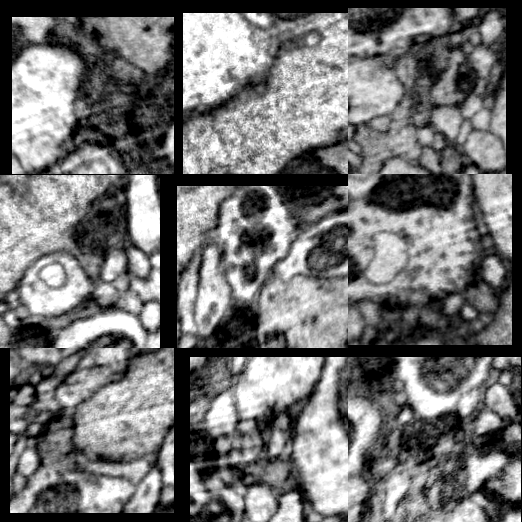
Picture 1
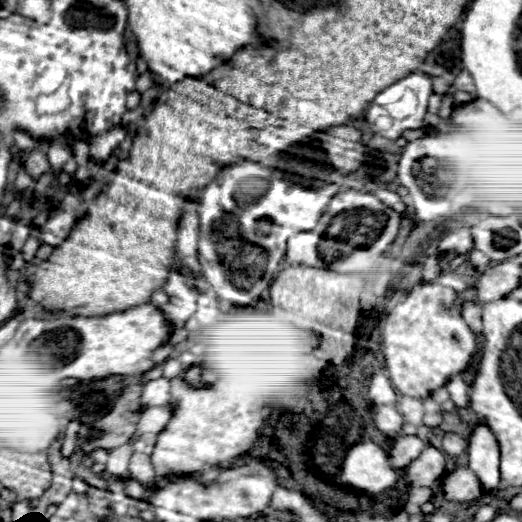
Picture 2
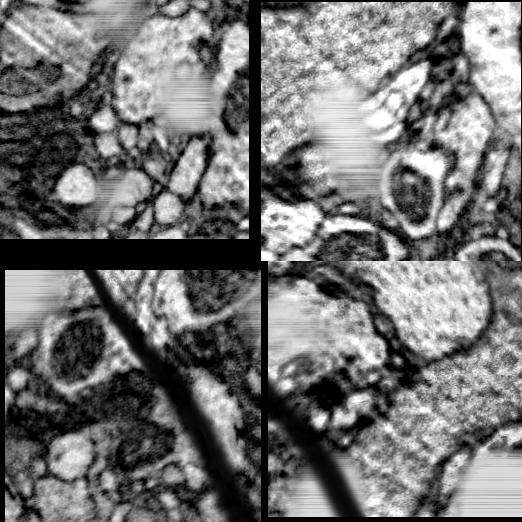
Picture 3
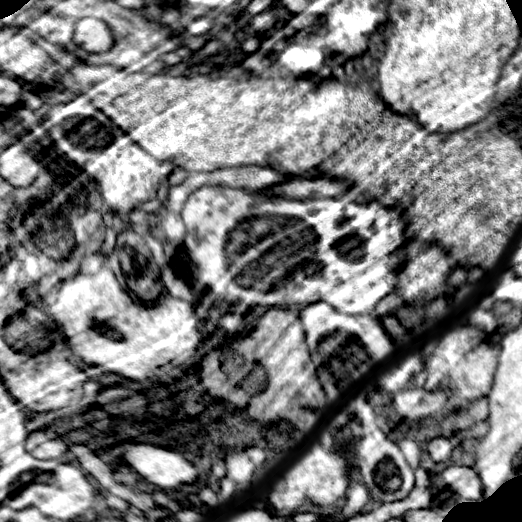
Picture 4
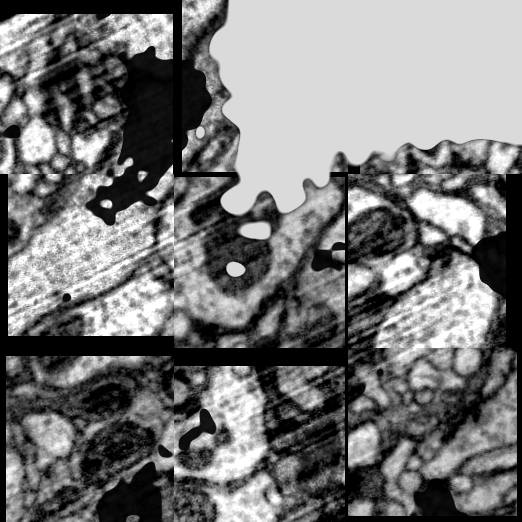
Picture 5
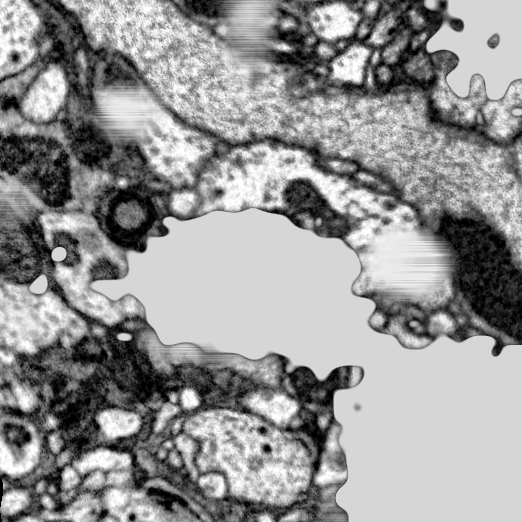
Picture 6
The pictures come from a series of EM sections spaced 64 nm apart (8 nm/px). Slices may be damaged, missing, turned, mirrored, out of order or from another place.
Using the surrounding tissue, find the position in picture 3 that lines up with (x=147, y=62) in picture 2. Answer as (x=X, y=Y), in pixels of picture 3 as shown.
(x=403, y=343)

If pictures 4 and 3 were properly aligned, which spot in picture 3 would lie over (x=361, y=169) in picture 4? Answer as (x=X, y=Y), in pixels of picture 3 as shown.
(x=468, y=409)

